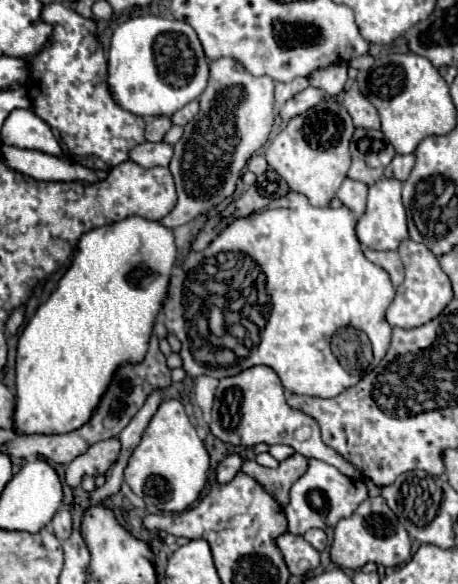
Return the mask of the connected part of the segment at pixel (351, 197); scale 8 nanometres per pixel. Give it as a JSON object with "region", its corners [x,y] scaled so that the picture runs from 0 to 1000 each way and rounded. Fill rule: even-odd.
{"region":[[[753,305],[745,322],[736,325],[736,339],[775,363],[775,370],[793,370],[797,363],[797,346],[801,346],[801,318],[793,312],[775,312],[766,305]]]}

